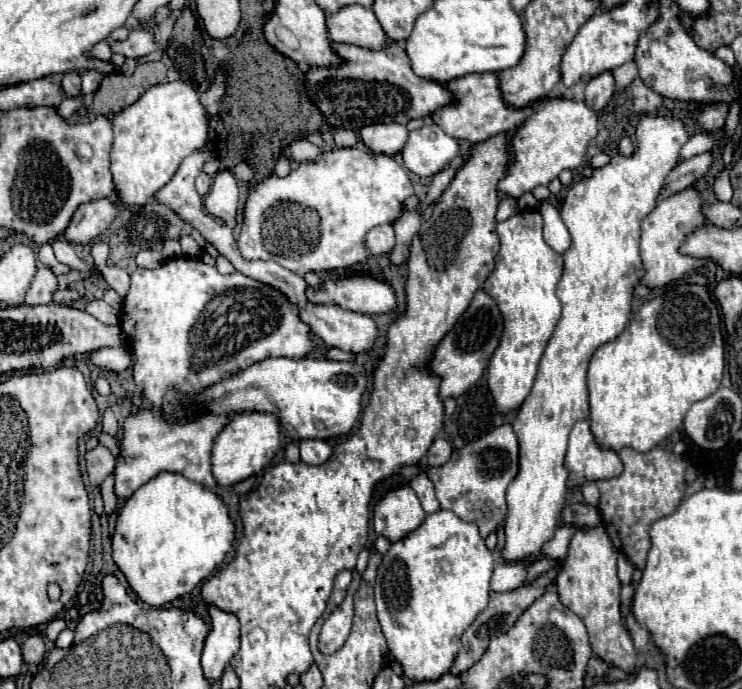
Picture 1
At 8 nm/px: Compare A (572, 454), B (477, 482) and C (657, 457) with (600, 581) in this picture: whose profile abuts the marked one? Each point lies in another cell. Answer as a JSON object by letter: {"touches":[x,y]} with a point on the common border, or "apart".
{"A":"apart","B":"apart","C":{"touches":[610,538]}}

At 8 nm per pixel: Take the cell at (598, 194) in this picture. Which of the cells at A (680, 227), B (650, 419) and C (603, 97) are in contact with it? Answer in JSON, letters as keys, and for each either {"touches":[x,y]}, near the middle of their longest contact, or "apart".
{"A":{"touches":[639,243]},"B":{"touches":[591,357]},"C":"apart"}

